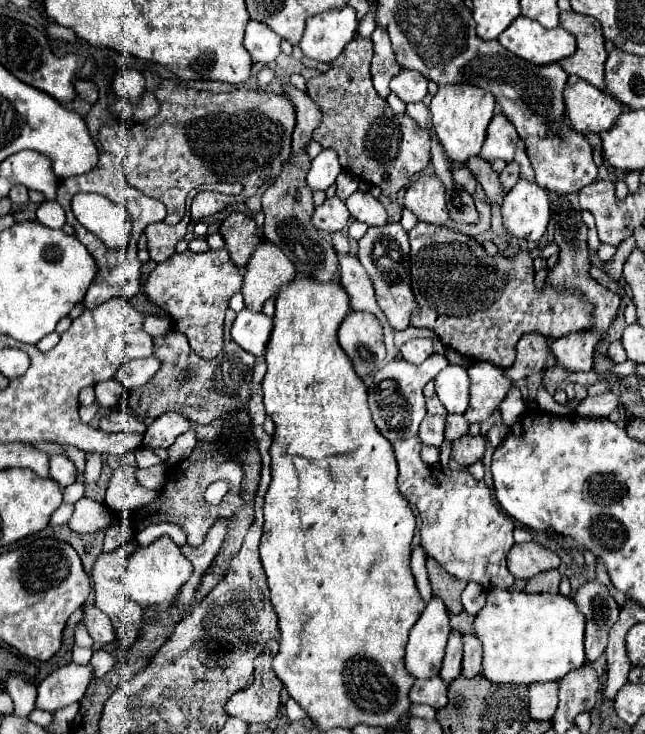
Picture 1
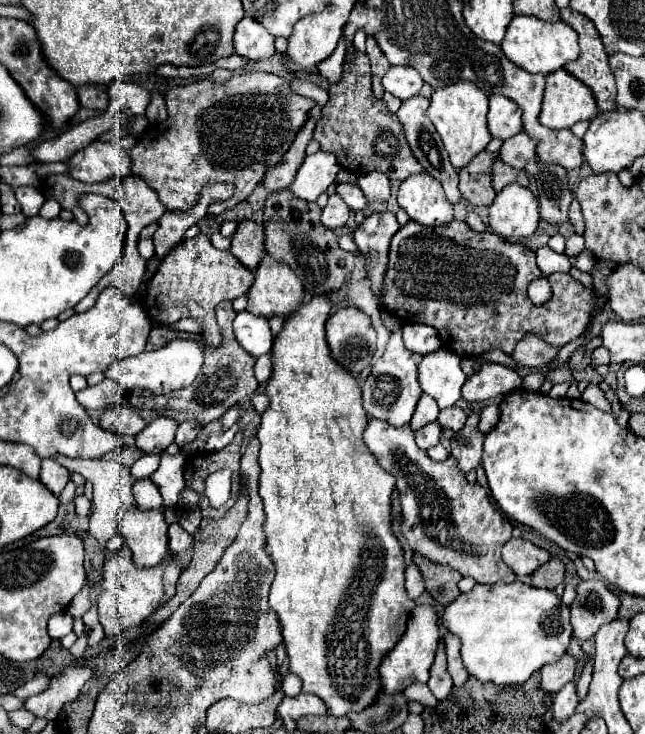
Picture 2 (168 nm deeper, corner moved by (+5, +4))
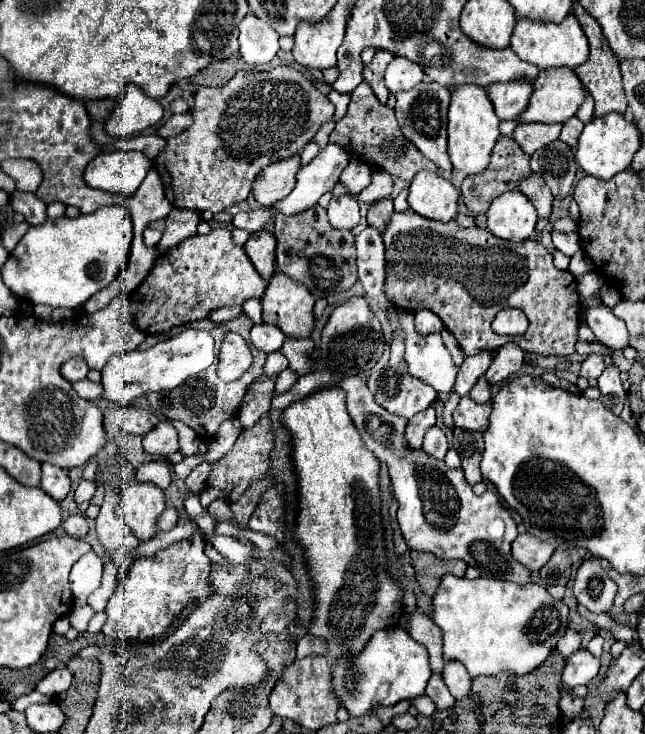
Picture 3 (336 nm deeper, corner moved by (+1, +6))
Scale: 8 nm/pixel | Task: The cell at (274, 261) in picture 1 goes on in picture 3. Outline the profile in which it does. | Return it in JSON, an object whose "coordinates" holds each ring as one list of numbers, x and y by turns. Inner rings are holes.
{"coordinates":[[275,273,261,297,263,323,277,325,289,337,309,337,315,325,313,295,305,285]]}

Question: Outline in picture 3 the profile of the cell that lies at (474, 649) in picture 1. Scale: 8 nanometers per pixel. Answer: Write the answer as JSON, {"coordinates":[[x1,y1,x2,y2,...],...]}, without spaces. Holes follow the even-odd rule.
{"coordinates":[[445,661,443,679,445,679,445,683,455,699,463,699,471,689,471,677,459,661]]}

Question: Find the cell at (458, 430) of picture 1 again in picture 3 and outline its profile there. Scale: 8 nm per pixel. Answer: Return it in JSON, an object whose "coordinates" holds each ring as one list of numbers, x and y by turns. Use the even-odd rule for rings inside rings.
{"coordinates":[[461,397,453,419,455,419,455,427,463,427,469,431,479,431,483,433,489,425,489,415,491,415,491,401,477,405,471,397]]}

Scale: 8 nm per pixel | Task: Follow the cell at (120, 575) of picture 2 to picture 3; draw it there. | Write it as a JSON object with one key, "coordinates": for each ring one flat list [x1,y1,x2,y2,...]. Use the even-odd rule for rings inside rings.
{"coordinates":[[197,535,191,541,177,541,177,543,169,545,167,549,157,551,155,557,139,557,139,559,135,559,133,565,129,567,127,579,123,581,123,585,115,591,115,595,107,603,107,609,105,609,107,623,103,625,103,635,117,637,122,641,145,642,145,639,159,637,171,625,173,617,181,613,181,609,185,607,185,603,189,599,201,599,203,601,211,593,209,587,207,587,207,575,209,575,211,561,205,557,203,545,205,545,205,541]]}

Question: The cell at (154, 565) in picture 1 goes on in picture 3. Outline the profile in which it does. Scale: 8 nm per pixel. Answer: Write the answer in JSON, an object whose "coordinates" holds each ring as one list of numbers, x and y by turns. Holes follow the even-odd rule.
{"coordinates":[[131,481,123,489,119,501,119,515,133,529,133,535,139,541,149,541,157,533,159,515,165,511,163,491,151,483]]}

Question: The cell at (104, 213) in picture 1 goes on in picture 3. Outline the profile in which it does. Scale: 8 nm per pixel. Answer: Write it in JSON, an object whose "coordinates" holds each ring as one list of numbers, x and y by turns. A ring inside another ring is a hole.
{"coordinates":[[123,205,101,207,91,215,79,215,75,219,47,219,41,225,29,227,19,239,11,257,1,267,1,277,19,299,53,309,75,309,117,277,127,263,131,239,133,223]]}

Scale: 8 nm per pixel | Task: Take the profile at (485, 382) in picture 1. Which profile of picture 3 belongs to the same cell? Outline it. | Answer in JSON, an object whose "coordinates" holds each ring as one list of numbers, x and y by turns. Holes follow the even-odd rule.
{"coordinates":[[507,343,503,345,497,353,495,353,495,359,489,367,489,371,485,373,485,379,489,385,497,385,497,383,503,383,505,379,509,379,515,371,521,369,523,365,523,351,519,349,519,345,515,343]]}

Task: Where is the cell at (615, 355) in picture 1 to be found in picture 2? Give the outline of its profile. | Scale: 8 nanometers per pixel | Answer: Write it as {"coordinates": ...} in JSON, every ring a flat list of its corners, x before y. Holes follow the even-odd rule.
{"coordinates":[[597,347,591,353,591,367,599,367,599,365,609,365,609,351,605,347]]}

